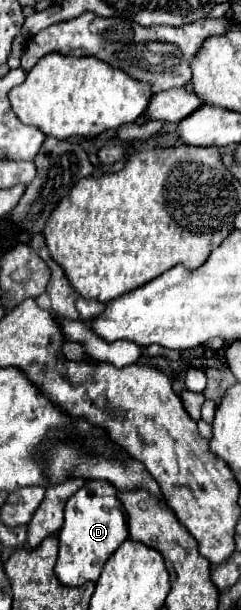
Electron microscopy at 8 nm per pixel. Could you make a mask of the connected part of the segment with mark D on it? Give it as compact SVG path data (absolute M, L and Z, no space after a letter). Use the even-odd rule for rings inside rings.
M87 480L85 486L67 500L65 524L59 532L59 558L55 564L59 582L71 588L83 586L85 582L97 582L103 564L129 538L127 516L123 510L115 486L103 480Z

